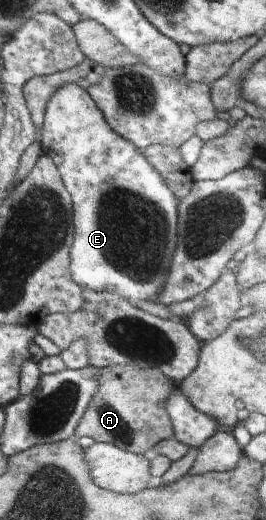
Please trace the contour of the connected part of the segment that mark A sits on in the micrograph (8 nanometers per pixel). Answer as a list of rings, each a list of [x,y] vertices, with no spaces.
[[[135,365],[106,366],[97,372],[99,390],[91,398],[73,437],[87,436],[96,443],[114,444],[137,455],[153,453],[159,441],[174,436],[172,422],[167,412],[167,398],[171,394],[172,382],[159,370],[146,370]]]

